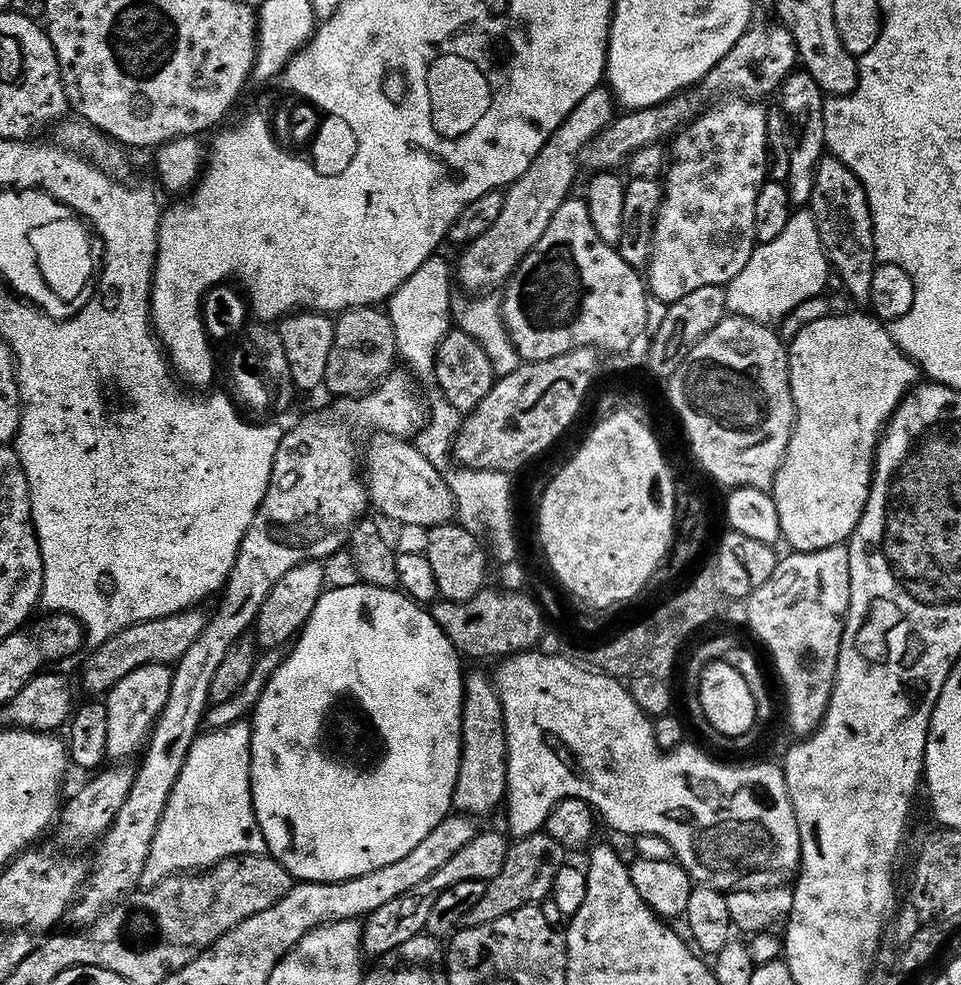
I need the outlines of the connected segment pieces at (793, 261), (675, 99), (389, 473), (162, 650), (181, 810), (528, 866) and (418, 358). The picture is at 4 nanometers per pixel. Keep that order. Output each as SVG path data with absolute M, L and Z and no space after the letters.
M808 210L793 211L786 230L782 230L774 242L759 245L750 262L746 262L746 270L726 286L728 312L769 326L776 326L779 320L785 319L780 336L790 344L806 326L829 315L829 304L822 298L815 298L816 292L827 286L828 274L830 276L828 255L815 218Z
M773 22L765 28L756 27L749 27L748 32L734 46L734 50L730 50L730 54L726 54L726 58L722 58L722 62L714 66L714 70L710 70L708 77L691 95L673 96L657 108L637 112L625 111L617 115L610 127L602 130L602 134L598 134L586 146L586 150L580 155L581 165L585 169L589 168L589 173L592 174L623 169L628 159L638 150L660 144L664 139L667 141L683 132L696 119L701 109L711 105L715 101L712 100L715 96L723 94L724 88L729 88L732 94L739 94L744 98L764 98L760 96L768 96L771 92L772 95L779 93L780 87L784 85L784 79L797 71L800 52L790 30L783 24Z
M376 433L367 443L364 454L364 481L368 490L369 503L397 525L431 530L451 523L456 516L453 492L451 492L443 473L432 466L413 443L399 436Z
M189 610L124 628L122 634L110 638L110 642L106 642L91 653L93 656L89 658L88 665L84 668L85 690L93 692L96 695L93 697L100 698L111 692L112 687L118 682L122 682L126 674L134 674L134 670L142 666L151 664L175 666L184 657L186 650L190 650L190 646L198 642L208 621L209 617L203 616L200 610Z
M241 722L239 724L231 724L225 728L217 728L215 730L205 731L197 736L194 746L190 750L190 754L186 758L186 766L182 766L182 774L178 774L178 782L174 786L174 790L170 794L170 802L166 806L166 812L162 814L162 822L158 826L158 834L154 834L154 846L150 846L150 858L146 858L146 870L142 870L142 878L140 879L140 888L153 888L158 886L158 882L162 882L171 876L179 876L181 874L199 874L216 864L220 864L224 860L229 860L232 856L267 856L268 847L266 846L266 838L262 834L262 830L258 826L258 818L256 811L252 805L252 726L251 723Z
M544 830L521 836L515 843L506 854L502 874L487 881L482 902L467 912L462 921L463 927L473 928L498 922L498 918L506 918L506 914L514 914L514 910L540 906L551 897L554 878L558 878L558 870L566 867L566 849Z
M437 254L422 262L417 272L410 274L410 278L402 282L402 286L386 304L387 314L394 326L399 359L417 381L431 381L435 377L436 355L444 337L454 328L454 268L442 257L443 255Z

